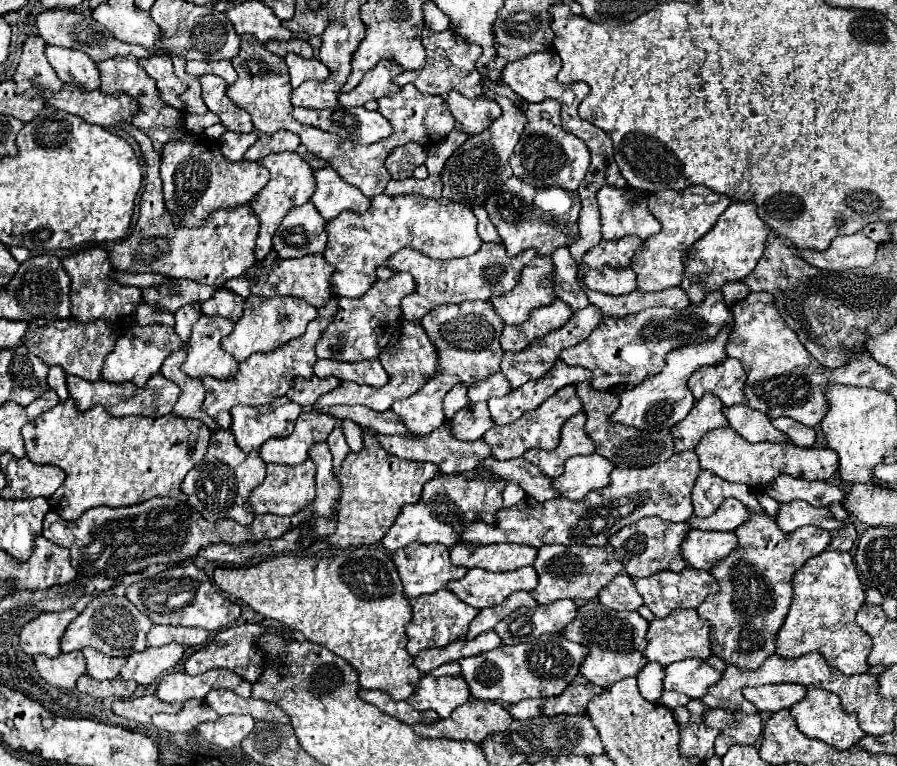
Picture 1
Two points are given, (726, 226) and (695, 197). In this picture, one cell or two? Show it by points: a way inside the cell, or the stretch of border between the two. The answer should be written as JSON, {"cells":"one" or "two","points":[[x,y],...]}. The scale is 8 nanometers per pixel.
{"cells":"two","points":[[679,286],[684,277],[685,253],[692,247],[692,244],[695,244],[712,230],[720,214],[733,201]]}

